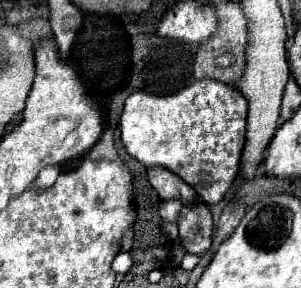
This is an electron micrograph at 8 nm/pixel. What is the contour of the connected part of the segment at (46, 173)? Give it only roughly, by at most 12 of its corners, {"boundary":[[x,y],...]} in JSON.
{"boundary":[[47,165],[41,169],[37,181],[41,187],[55,183],[61,165]]}

